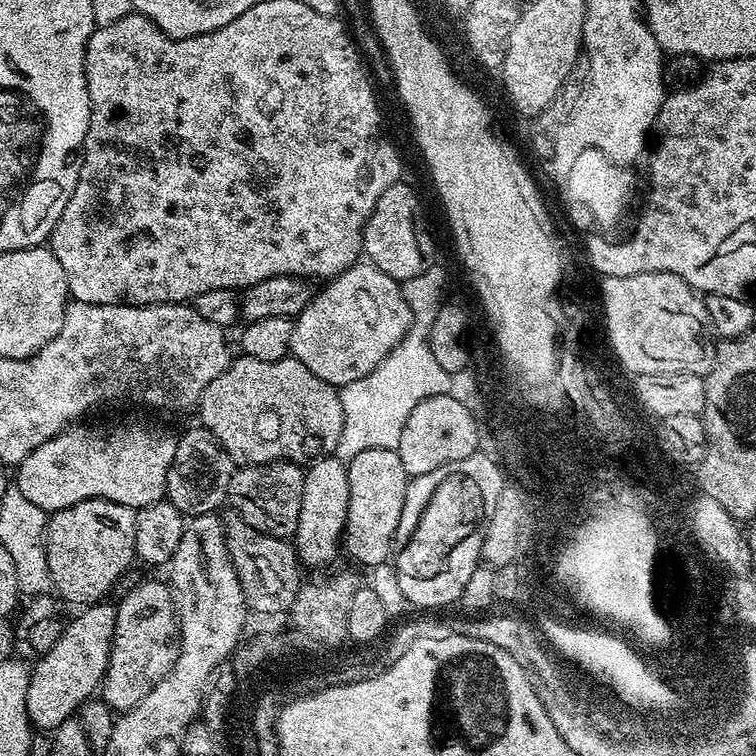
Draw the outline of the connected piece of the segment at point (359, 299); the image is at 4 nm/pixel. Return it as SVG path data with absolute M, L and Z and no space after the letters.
M357 262L341 276L334 276L315 293L295 317L290 352L306 370L318 374L322 382L343 386L358 382L402 342L412 324L412 311L401 285L382 274L371 262Z

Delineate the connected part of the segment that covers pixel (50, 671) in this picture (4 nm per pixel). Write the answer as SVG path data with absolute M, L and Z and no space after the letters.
M97 602L77 611L80 613L64 624L62 638L58 638L58 642L54 642L54 646L37 659L40 661L36 665L31 665L26 710L33 729L51 733L62 722L73 719L82 705L93 699L103 685L116 621L116 604L108 603Z

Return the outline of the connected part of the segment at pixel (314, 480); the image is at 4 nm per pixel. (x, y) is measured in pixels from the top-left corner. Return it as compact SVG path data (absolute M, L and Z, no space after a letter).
M329 454L311 461L304 473L302 490L302 510L298 514L298 526L294 537L296 558L301 565L320 568L328 564L339 553L344 539L346 514L348 513L350 482L348 470L343 460Z

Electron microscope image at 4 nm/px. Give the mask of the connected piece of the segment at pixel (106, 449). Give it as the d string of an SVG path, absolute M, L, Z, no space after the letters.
M84 422L65 427L54 438L42 442L15 469L14 487L22 490L22 498L34 502L49 514L66 510L83 500L113 500L127 508L150 506L165 499L168 490L168 471L174 462L177 437L160 428L139 428L138 425L120 424L117 428L87 428Z

